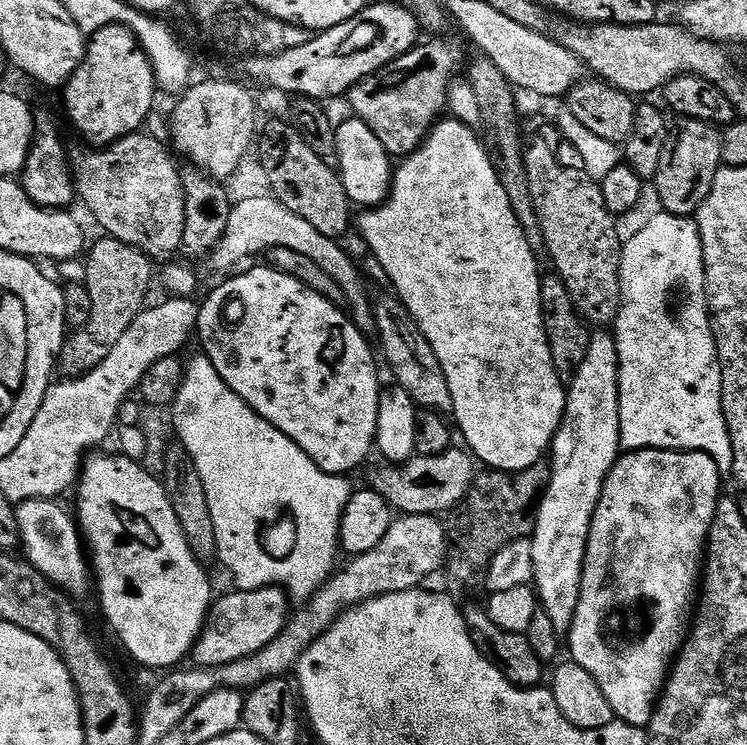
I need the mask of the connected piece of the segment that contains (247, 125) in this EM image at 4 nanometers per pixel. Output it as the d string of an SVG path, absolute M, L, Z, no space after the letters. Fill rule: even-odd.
M204 80L201 84L195 84L179 97L181 100L170 115L171 147L177 153L180 151L192 163L189 165L193 169L217 182L228 182L239 170L244 155L251 148L253 151L258 136L257 97L252 97L242 85L231 84L228 80Z

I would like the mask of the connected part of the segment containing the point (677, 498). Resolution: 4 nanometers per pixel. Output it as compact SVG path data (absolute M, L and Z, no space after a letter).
M666 448L624 452L608 472L590 526L580 605L572 629L566 634L566 648L572 651L571 663L582 666L602 686L621 724L647 729L652 723L652 711L686 639L686 625L702 580L708 532L722 495L720 483L718 466L704 452L673 452Z

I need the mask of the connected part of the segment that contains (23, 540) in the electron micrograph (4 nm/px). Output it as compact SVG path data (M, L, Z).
M27 500L15 505L15 510L19 547L24 548L22 556L28 565L69 596L81 598L86 595L88 587L93 587L94 580L90 575L86 544L73 513L69 509L67 512L56 500Z

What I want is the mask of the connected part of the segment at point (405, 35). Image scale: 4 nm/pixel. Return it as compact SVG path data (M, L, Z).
M399 2L369 3L361 12L354 14L354 18L313 35L305 45L290 47L273 56L253 54L243 61L242 67L245 74L261 86L282 91L292 98L321 102L343 97L355 84L417 47L421 36L416 16Z

